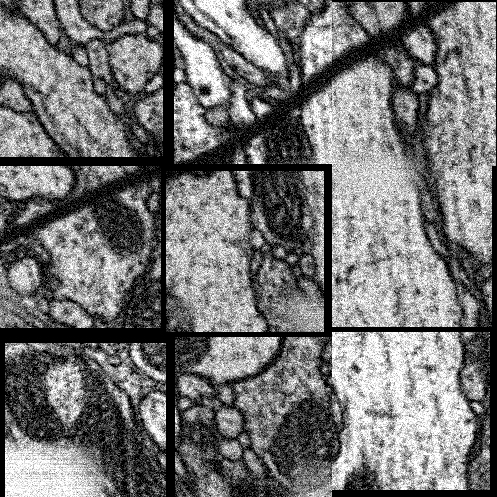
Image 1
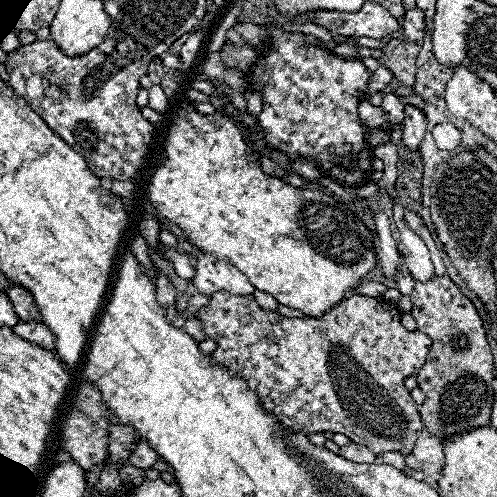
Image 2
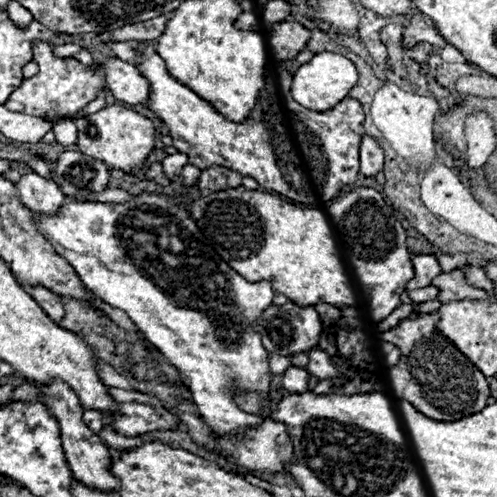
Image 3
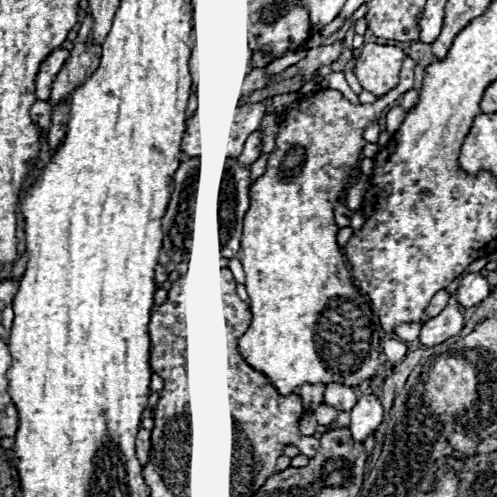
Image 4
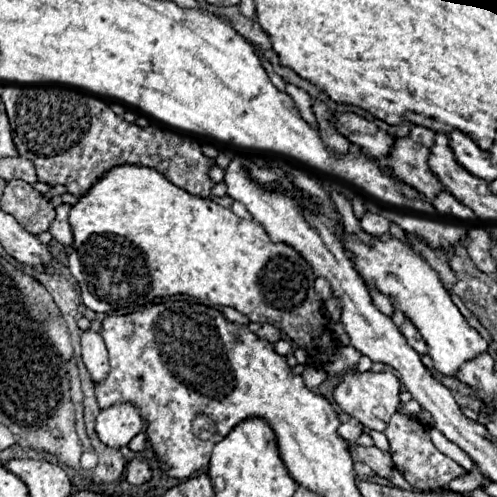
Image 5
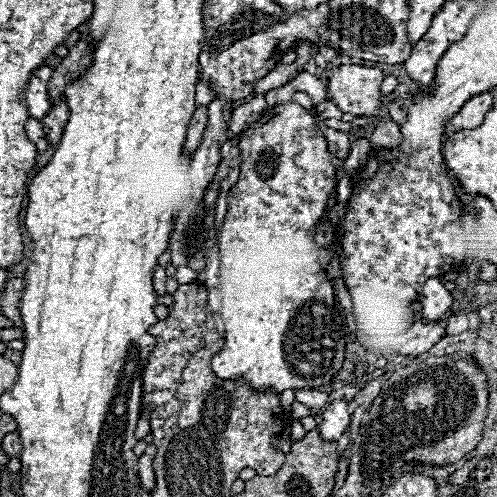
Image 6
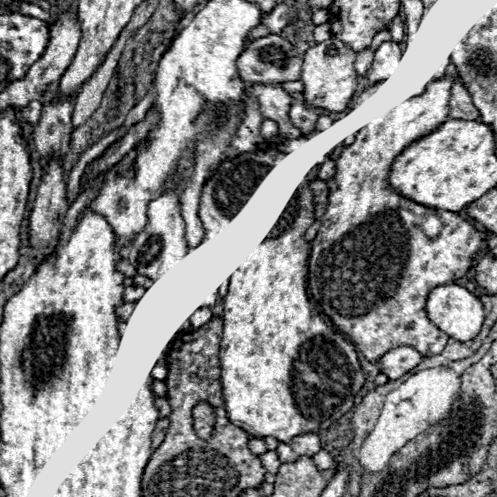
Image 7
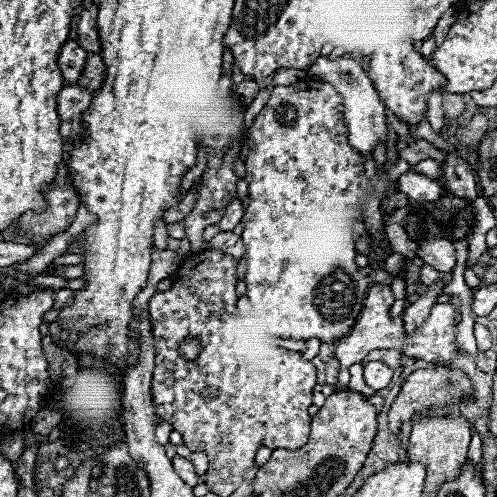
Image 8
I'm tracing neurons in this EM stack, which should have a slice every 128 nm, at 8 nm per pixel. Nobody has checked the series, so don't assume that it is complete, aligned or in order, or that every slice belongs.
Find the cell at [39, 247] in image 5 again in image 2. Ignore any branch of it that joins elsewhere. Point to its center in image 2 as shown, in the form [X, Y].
[417, 256]

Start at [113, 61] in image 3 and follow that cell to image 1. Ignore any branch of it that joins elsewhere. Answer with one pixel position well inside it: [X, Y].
[67, 6]

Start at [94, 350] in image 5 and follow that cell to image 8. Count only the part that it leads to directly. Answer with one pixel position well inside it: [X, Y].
[485, 299]

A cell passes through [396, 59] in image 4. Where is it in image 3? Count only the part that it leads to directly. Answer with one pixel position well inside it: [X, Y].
[117, 134]

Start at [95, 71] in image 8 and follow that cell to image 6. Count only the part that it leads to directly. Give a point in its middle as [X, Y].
[53, 124]

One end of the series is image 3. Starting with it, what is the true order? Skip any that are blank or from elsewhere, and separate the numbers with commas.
3, 7, 5, 1, 4, 6, 2, 8

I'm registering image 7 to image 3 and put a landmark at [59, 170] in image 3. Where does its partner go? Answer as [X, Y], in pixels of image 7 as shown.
[275, 34]

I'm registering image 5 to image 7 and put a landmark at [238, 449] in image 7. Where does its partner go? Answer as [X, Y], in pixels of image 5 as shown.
[70, 160]

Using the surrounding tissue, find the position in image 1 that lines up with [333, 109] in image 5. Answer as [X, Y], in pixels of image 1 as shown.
[421, 171]

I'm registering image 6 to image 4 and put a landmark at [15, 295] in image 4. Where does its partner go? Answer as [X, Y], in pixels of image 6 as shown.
[22, 316]

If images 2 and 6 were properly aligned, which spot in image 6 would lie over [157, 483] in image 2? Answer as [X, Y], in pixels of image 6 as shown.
[11, 349]

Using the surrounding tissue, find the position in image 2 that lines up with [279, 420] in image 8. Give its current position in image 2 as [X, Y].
[394, 346]

